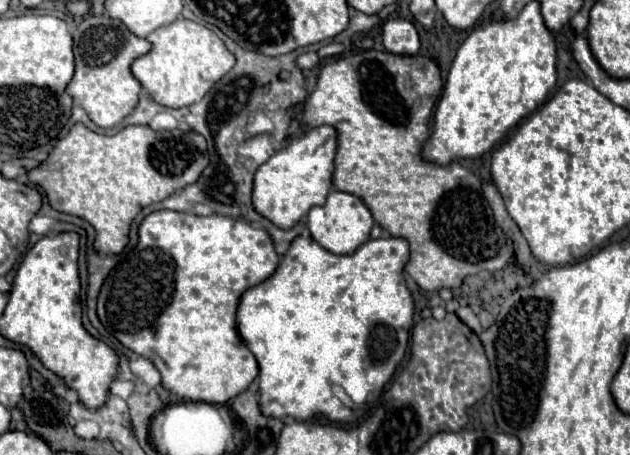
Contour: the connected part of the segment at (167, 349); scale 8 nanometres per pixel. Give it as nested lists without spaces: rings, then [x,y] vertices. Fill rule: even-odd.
[[[159,210],[159,212],[153,212],[153,214],[145,216],[145,220],[141,222],[141,226],[139,226],[139,244],[135,248],[135,254],[131,254],[127,260],[123,260],[119,266],[115,266],[115,270],[109,272],[109,276],[105,278],[103,288],[99,292],[99,298],[97,298],[97,316],[99,316],[101,324],[105,326],[105,330],[109,334],[113,334],[123,346],[127,346],[135,354],[139,354],[139,356],[143,356],[143,358],[147,358],[155,364],[155,368],[159,370],[159,374],[163,378],[161,384],[163,384],[165,390],[169,390],[169,392],[173,392],[173,394],[177,394],[185,400],[207,402],[207,404],[227,404],[237,394],[241,394],[259,374],[255,356],[251,354],[251,350],[247,346],[243,346],[243,340],[235,330],[235,312],[237,312],[239,298],[247,288],[251,288],[253,284],[259,284],[267,278],[267,268],[269,268],[269,276],[271,276],[275,272],[277,264],[279,264],[279,256],[275,254],[273,240],[263,228],[253,228],[247,222],[233,220],[233,234],[231,234],[231,218],[229,216],[219,216],[219,214],[195,216],[195,214],[185,214],[185,212]]]

